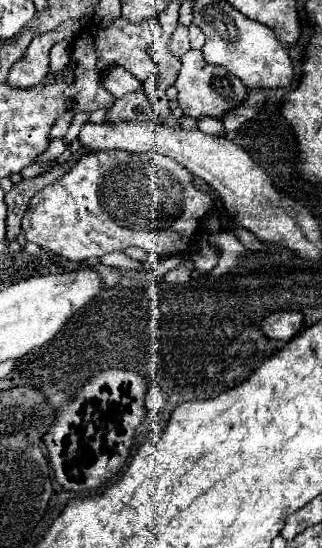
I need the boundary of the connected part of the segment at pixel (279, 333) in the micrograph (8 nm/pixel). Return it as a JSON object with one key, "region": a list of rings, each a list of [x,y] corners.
{"region":[[[278,311],[262,321],[262,331],[266,337],[276,341],[288,341],[302,329],[304,315],[300,311]]]}

